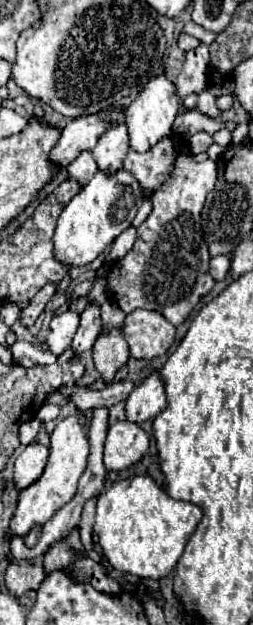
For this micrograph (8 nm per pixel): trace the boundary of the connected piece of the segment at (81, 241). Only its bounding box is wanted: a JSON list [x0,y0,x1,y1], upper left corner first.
[54,169,144,265]

